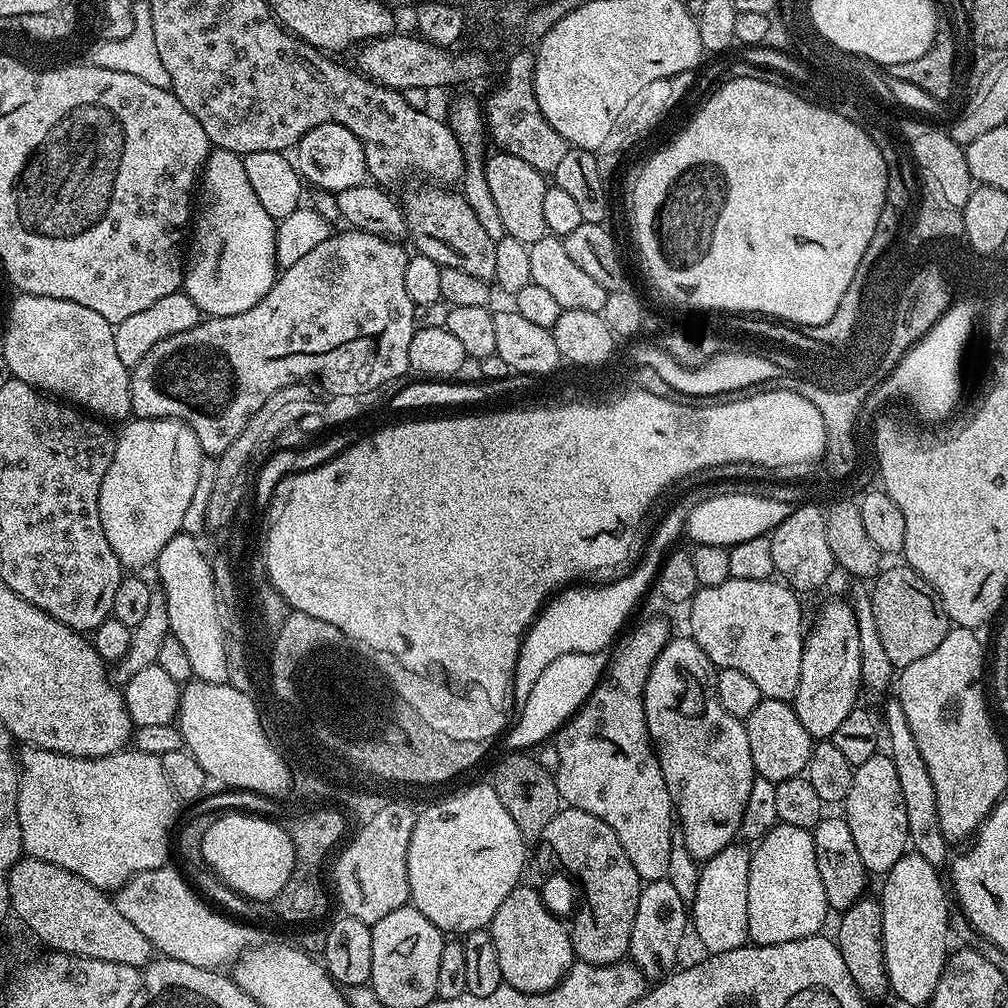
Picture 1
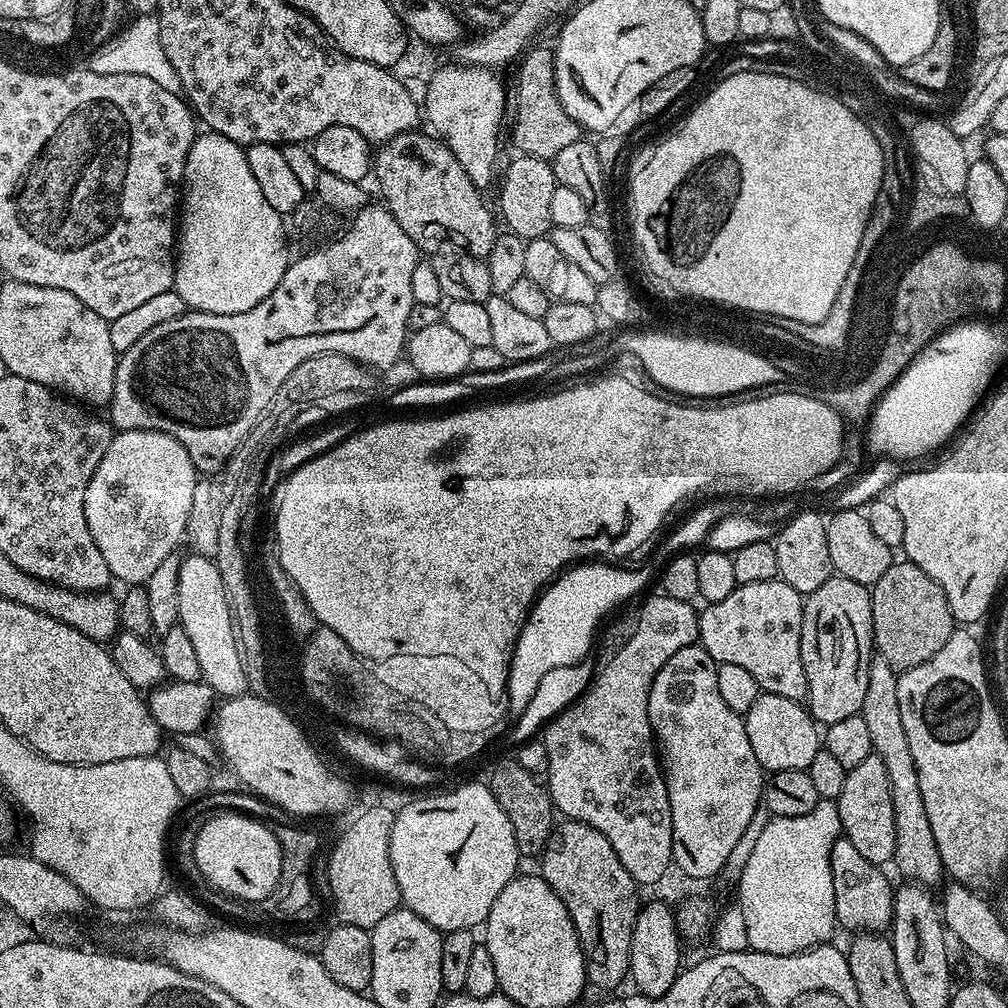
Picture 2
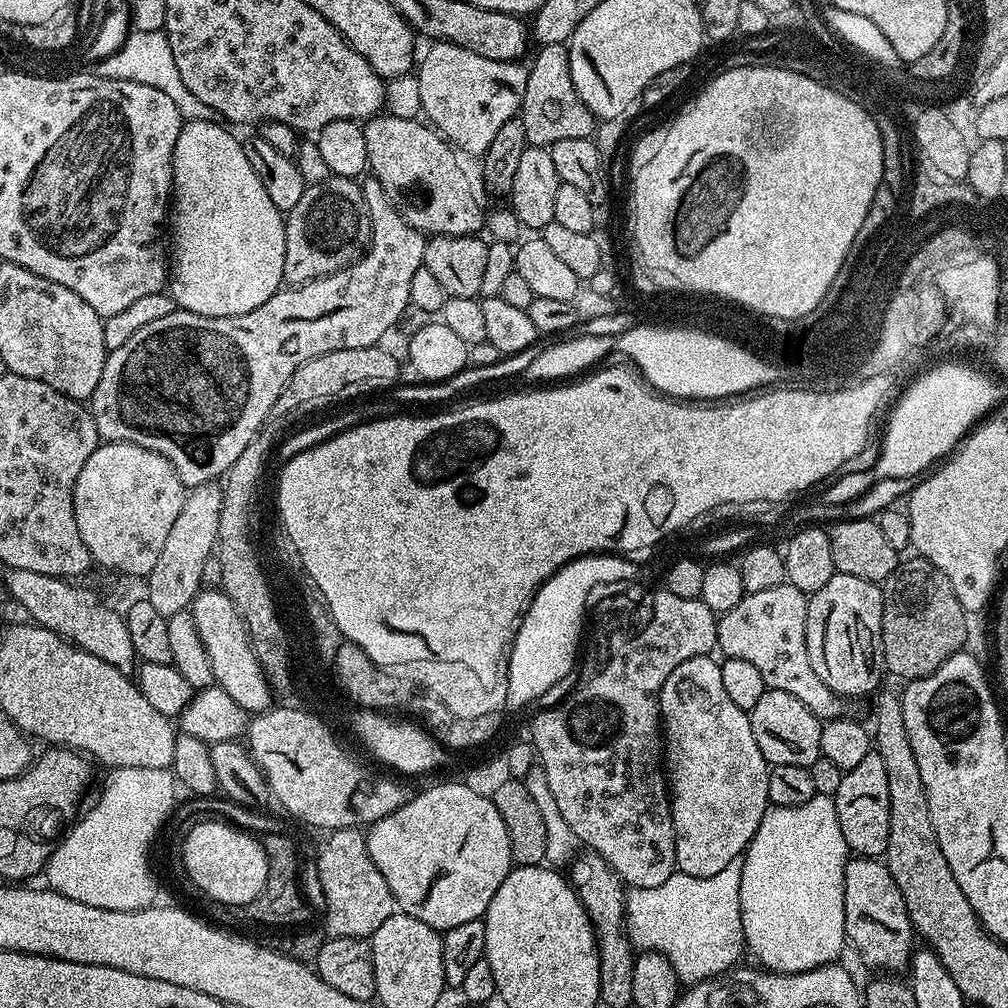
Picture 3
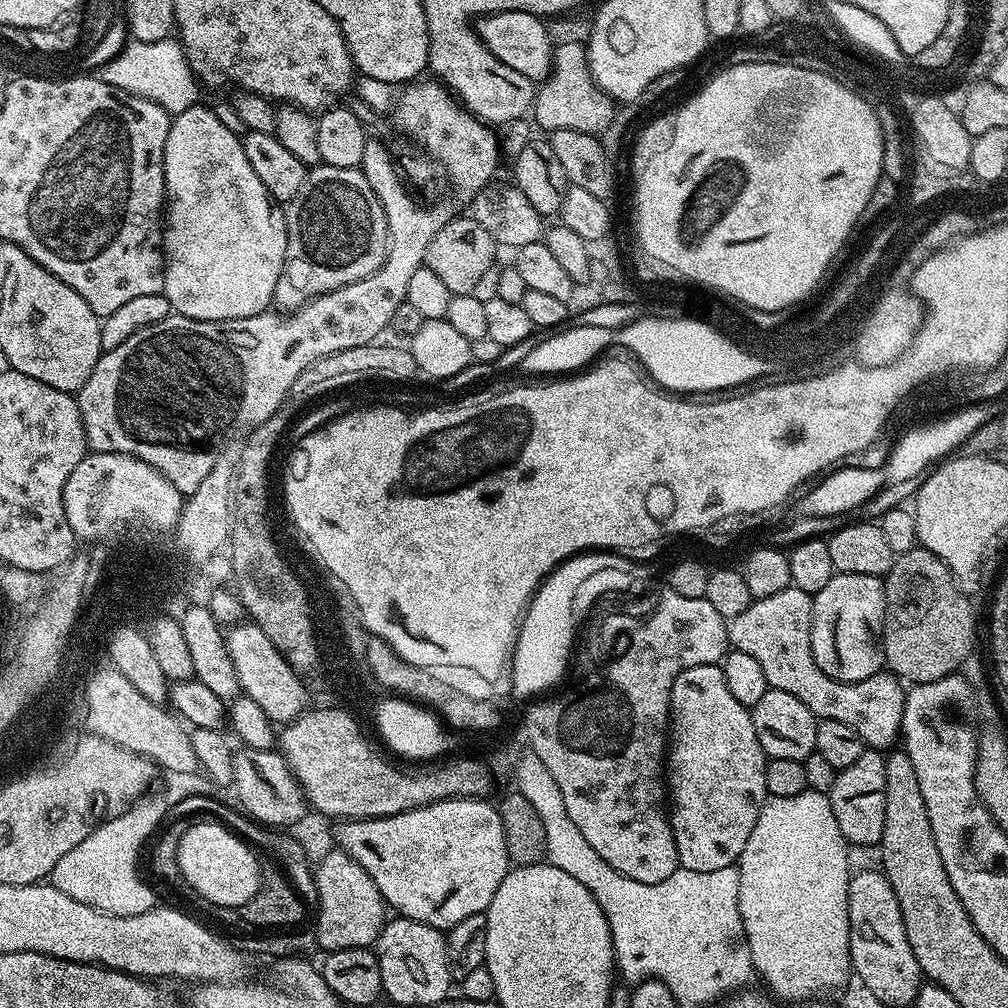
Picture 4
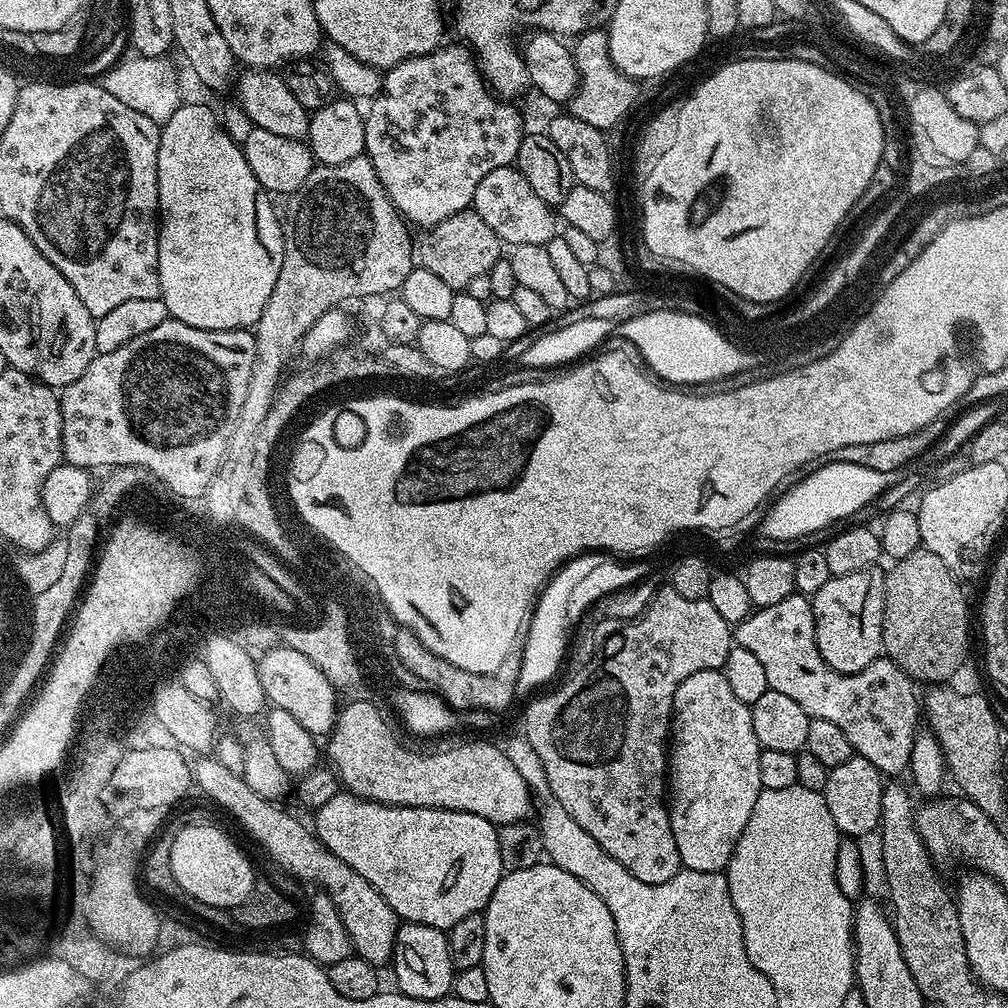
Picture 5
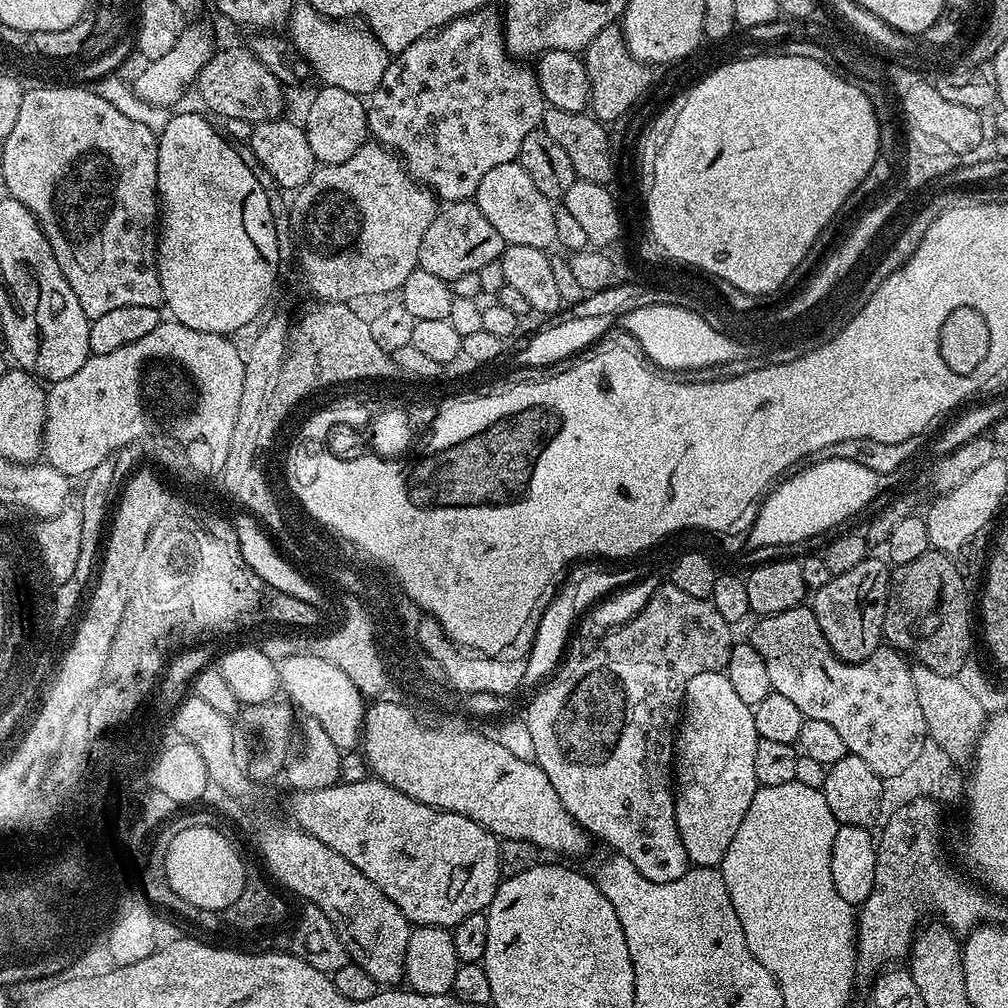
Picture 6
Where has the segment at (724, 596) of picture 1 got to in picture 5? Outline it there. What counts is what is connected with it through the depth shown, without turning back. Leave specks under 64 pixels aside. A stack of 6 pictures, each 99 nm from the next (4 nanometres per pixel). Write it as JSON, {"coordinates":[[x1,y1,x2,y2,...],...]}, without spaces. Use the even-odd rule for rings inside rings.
{"coordinates":[[793,594,782,598,782,602,774,602,774,606,755,609,741,624,735,625,734,640,739,647,750,650,750,654,758,658,771,691,794,698,794,702,798,702,798,706,802,706,802,710,806,710,808,717,813,720,826,718,826,722,842,726,842,734,846,734,855,755,866,758,866,762,870,762,888,778,896,778,899,777,896,776,899,772,909,771,914,742,918,735,916,715,919,717,922,712,918,703,918,692,916,696,917,685,912,677,887,658,878,658,870,662,866,670,857,672,839,672,831,668,818,650,812,602,809,597]]}

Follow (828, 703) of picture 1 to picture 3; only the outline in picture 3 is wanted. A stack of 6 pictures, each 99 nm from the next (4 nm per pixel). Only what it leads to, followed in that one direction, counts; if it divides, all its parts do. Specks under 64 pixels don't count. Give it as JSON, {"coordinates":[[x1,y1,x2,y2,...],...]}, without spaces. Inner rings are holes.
{"coordinates":[[837,572,822,586,822,590,811,593,808,610,804,613,804,637,806,638,806,654,810,658,810,666,814,666,814,674,830,686,839,696,864,696,875,693,881,687,882,653,882,610,884,594,880,584,870,582,866,578,854,578,854,574]]}

